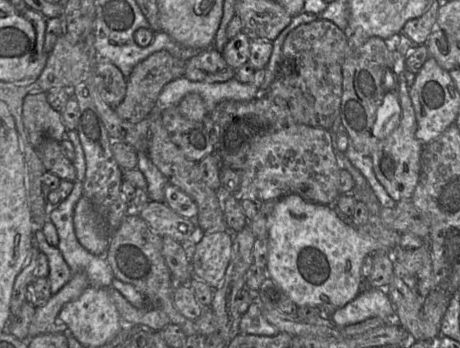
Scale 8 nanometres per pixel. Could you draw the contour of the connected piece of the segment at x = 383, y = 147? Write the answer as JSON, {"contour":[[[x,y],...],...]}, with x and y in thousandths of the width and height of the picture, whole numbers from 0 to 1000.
{"contour":[[[854,124],[857,190],[854,201],[861,216],[861,247],[850,259],[861,259],[872,305],[872,339],[865,362],[837,399],[828,402],[807,443],[809,477],[822,520],[837,540],[846,563],[859,578],[893,575],[904,534],[911,523],[915,494],[915,440],[922,417],[904,397],[907,345],[896,290],[889,273],[878,204],[880,164],[857,141]]]}

